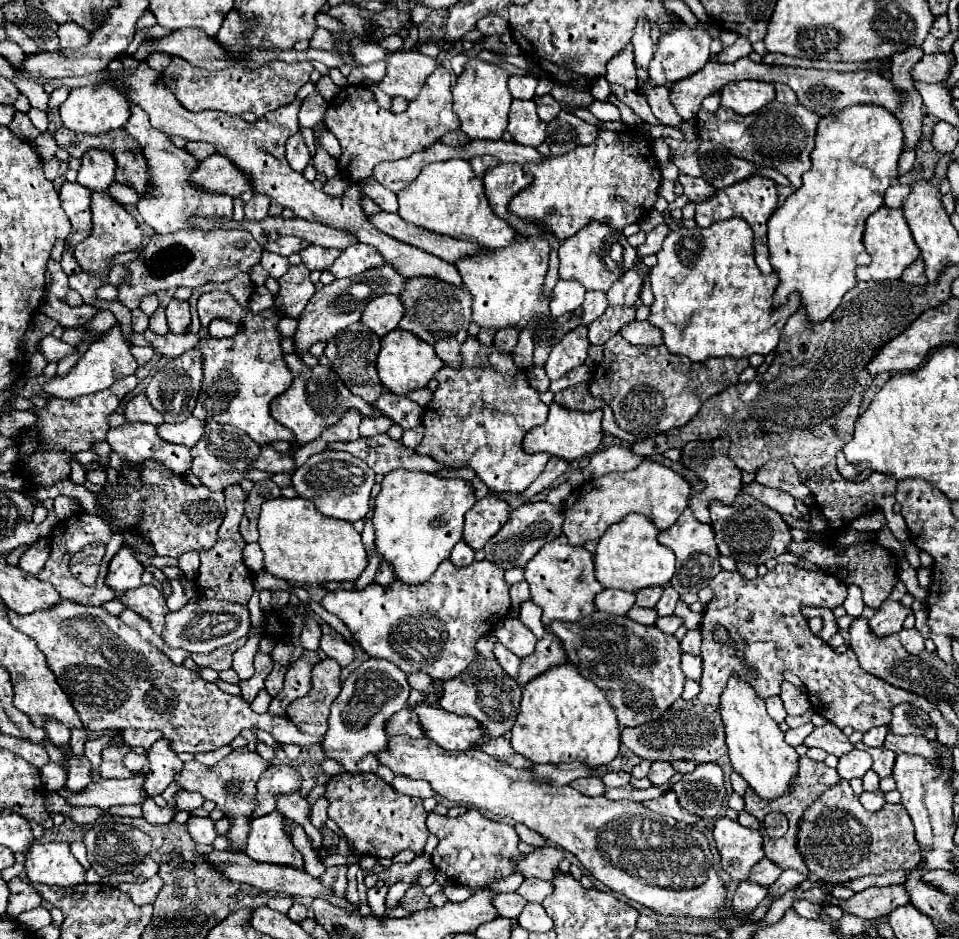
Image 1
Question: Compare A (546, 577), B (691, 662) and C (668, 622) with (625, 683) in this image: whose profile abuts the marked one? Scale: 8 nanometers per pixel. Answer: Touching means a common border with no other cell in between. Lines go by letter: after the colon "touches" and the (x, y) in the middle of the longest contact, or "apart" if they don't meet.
A: touches (570, 620)
B: touches (681, 667)
C: touches (662, 630)

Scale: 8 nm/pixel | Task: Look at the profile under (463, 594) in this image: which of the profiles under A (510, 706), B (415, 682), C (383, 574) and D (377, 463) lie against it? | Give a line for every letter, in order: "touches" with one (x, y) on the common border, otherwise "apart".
A: touches (473, 659)
B: touches (423, 672)
C: touches (384, 585)
D: apart

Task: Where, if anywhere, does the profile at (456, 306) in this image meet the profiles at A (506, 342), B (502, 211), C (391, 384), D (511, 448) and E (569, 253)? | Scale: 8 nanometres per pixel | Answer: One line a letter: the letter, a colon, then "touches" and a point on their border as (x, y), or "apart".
A: apart
B: apart
C: touches (424, 341)
D: touches (460, 354)
E: apart

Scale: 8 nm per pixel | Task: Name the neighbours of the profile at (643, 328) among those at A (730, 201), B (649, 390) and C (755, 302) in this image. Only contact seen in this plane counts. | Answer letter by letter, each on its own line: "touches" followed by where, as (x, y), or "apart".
A: apart
B: touches (637, 345)
C: touches (657, 328)

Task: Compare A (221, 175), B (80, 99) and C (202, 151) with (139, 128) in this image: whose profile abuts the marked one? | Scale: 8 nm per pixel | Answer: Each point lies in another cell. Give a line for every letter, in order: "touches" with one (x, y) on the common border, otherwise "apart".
A: touches (206, 190)
B: touches (130, 113)
C: touches (191, 154)

